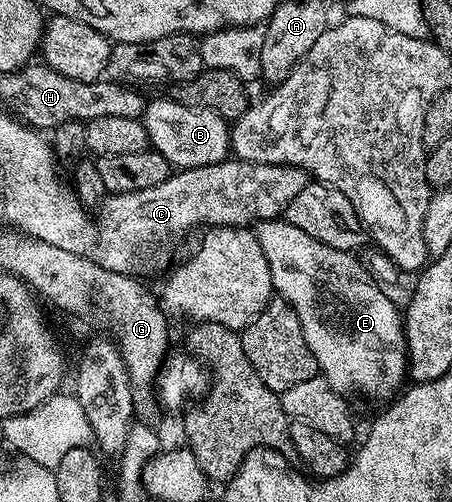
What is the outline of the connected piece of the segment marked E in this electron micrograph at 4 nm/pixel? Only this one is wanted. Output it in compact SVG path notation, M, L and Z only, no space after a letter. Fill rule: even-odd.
M283 219L255 222L254 232L258 243L262 247L262 251L266 255L266 263L270 267L272 288L279 296L287 301L288 306L298 315L298 323L302 323L302 335L306 335L306 343L310 347L310 351L314 351L314 359L318 359L320 373L330 383L330 387L334 387L338 392L345 395L351 395L352 392L356 392L361 393L364 397L369 397L372 401L385 400L384 402L387 402L406 381L408 350L404 340L404 317L402 316L401 310L397 308L394 303L389 301L389 299L386 299L385 295L382 295L382 292L378 291L378 287L372 282L371 275L368 274L362 264L361 258L356 255L355 257L351 257L351 255L348 254L349 250L347 248L335 249L334 247L330 247L326 243L322 243L318 239L306 235L306 231L298 231L298 227L294 227L294 223Z

